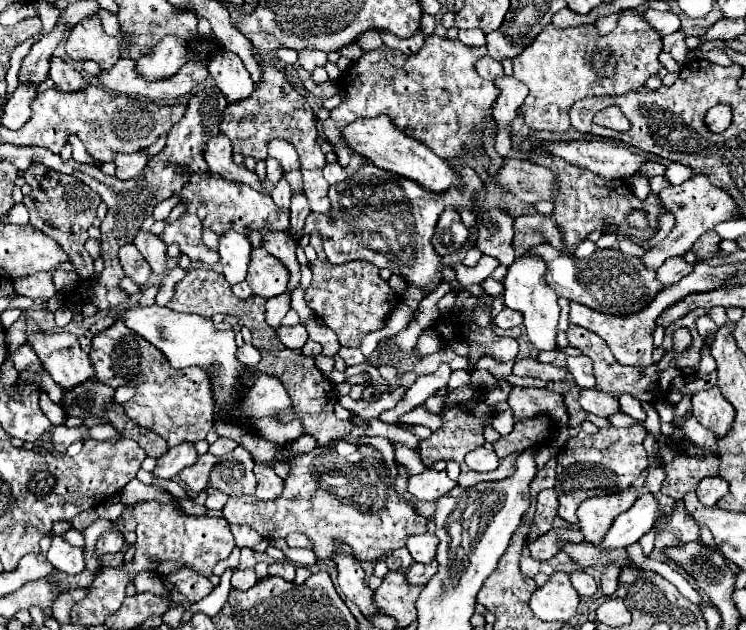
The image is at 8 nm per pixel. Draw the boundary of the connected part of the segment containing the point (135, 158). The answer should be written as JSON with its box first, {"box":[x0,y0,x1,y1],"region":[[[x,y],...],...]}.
{"box":[115,152,149,180],"region":[[[137,152],[137,154],[117,154],[115,156],[115,164],[117,164],[117,178],[121,180],[131,180],[137,178],[145,166],[147,166],[149,158],[145,156],[145,152]]]}

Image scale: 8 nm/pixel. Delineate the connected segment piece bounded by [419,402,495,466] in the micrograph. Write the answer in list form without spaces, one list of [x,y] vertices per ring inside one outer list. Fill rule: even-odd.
[[[449,404],[439,412],[441,420],[443,420],[443,428],[439,432],[435,432],[431,438],[423,440],[419,446],[419,456],[423,460],[425,466],[433,466],[437,460],[455,460],[459,464],[463,464],[463,458],[467,452],[483,446],[485,438],[483,438],[483,420],[493,420],[495,412],[489,412],[485,406],[485,414],[483,416],[475,416],[473,410],[469,408],[469,404]]]

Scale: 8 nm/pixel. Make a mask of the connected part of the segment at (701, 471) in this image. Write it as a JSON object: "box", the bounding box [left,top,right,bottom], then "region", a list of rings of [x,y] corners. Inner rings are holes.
{"box":[661,448,721,500],"region":[[[703,448],[703,452],[705,452],[705,460],[703,462],[695,460],[693,456],[689,456],[689,452],[679,452],[673,464],[665,464],[663,462],[661,466],[667,472],[667,480],[663,482],[661,492],[671,496],[671,498],[675,498],[675,500],[681,500],[687,492],[697,488],[701,478],[717,476],[721,460],[717,456],[713,456],[705,448]]]}

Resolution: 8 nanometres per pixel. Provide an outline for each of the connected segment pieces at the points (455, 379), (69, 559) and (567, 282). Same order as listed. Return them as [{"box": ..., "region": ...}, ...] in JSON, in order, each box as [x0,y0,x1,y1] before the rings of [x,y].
[{"box":[447,370,469,390],"region":[[[455,370],[455,372],[451,374],[451,380],[449,380],[447,388],[449,388],[449,390],[455,390],[455,388],[467,386],[467,384],[469,384],[469,370]]]},{"box":[47,536,85,574],"region":[[[53,536],[47,560],[65,574],[79,574],[85,570],[85,556],[81,548],[71,546],[63,536]]]},{"box":[529,244,663,316],"region":[[[539,244],[529,248],[529,252],[543,256],[547,264],[547,284],[555,290],[559,298],[567,298],[571,302],[579,302],[591,310],[603,314],[617,314],[617,316],[631,316],[647,308],[653,296],[661,292],[663,284],[657,280],[655,272],[641,264],[641,258],[627,256],[621,250],[603,248],[595,250],[591,258],[577,260],[575,256],[563,256],[549,244]]]}]

